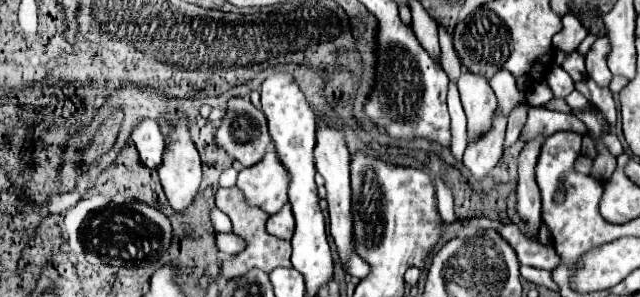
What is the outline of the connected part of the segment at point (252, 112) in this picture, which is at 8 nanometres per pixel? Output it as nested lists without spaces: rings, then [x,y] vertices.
[[[247,98],[229,100],[227,116],[215,134],[219,146],[243,166],[257,164],[271,144],[267,120]]]

